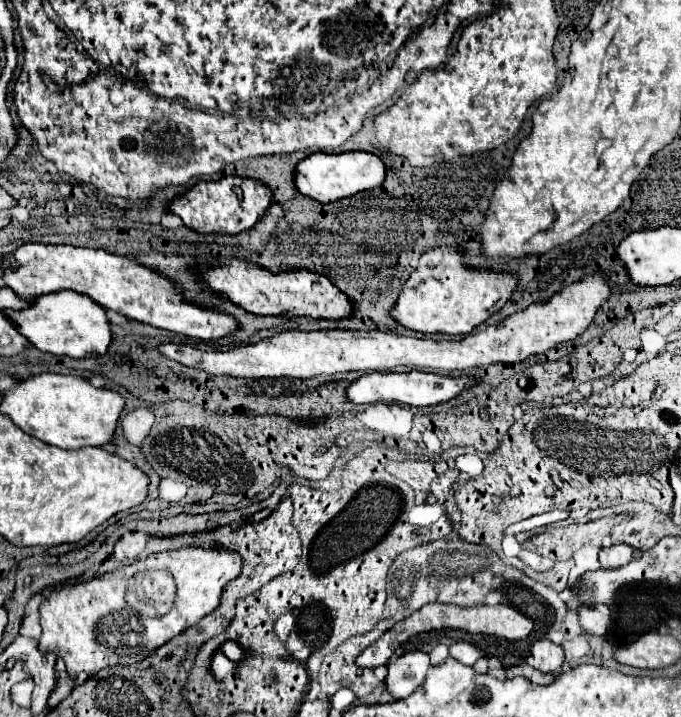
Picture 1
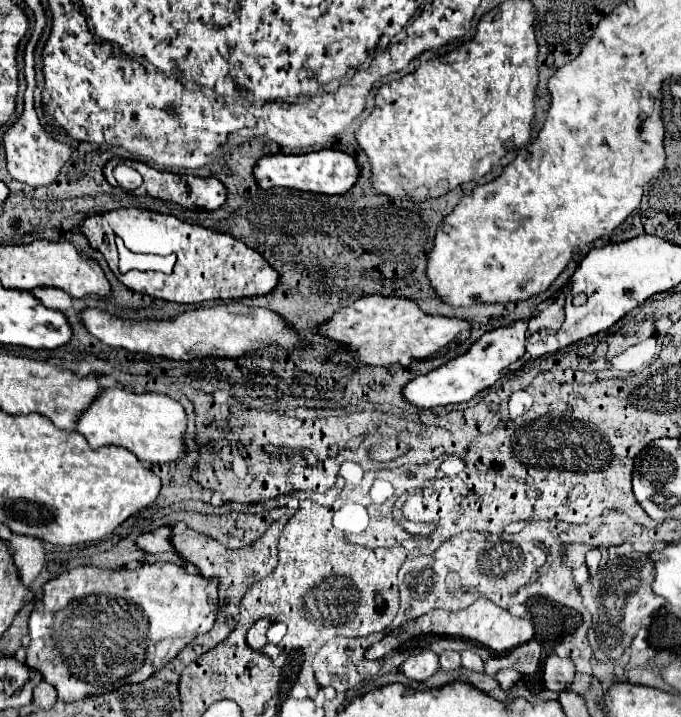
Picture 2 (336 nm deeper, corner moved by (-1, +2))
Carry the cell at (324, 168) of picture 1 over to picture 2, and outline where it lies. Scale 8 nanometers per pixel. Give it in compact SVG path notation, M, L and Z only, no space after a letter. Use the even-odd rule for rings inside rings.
M320 150L310 154L272 154L264 156L256 168L254 176L260 188L268 190L272 186L284 186L294 190L306 190L316 194L330 194L330 196L342 196L352 190L360 176L360 166L356 158L350 154L344 154L340 150Z

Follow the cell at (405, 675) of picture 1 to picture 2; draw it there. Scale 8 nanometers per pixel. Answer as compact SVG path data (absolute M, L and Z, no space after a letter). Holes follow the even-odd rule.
M424 650L416 656L410 656L402 664L404 676L410 680L418 680L418 682L424 682L426 678L430 678L436 670L438 670L438 654L434 654L432 650Z

